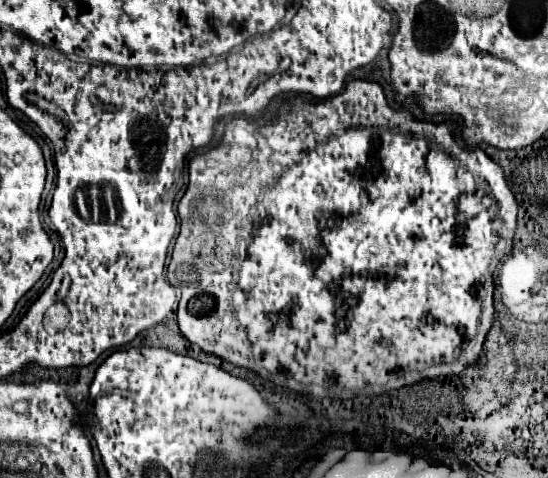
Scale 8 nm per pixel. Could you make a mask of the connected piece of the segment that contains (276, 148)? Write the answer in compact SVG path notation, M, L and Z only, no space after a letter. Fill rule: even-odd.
M361 79L348 82L339 95L327 97L319 103L293 99L291 105L265 127L253 125L245 119L227 123L221 145L191 159L189 187L179 201L181 231L173 247L167 279L171 285L181 285L181 301L177 309L181 333L191 343L199 345L205 353L223 357L239 367L253 369L261 377L271 379L281 387L319 397L353 397L365 391L367 385L369 395L387 393L443 373L457 375L467 365L475 363L493 321L493 271L497 269L501 259L509 255L513 245L517 201L507 187L503 169L493 163L493 159L487 157L481 149L461 147L453 137L453 129L453 123L435 125L417 121L407 111L389 107L381 85ZM203 295L209 295L213 303L207 313L199 315L195 313L195 305L191 303L193 299L201 299Z

